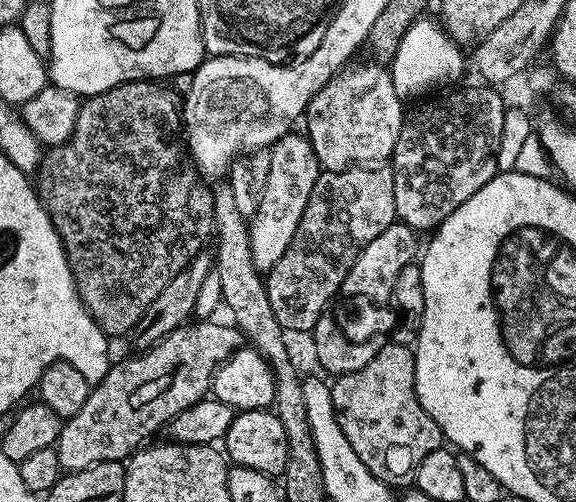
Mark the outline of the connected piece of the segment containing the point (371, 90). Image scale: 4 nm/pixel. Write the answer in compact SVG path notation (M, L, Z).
M384 64L372 66L349 65L332 77L330 81L310 100L306 111L306 137L311 142L314 152L318 156L324 170L346 170L357 164L380 164L391 159L395 141L403 128L406 115L402 99L398 92L394 92L392 71Z

